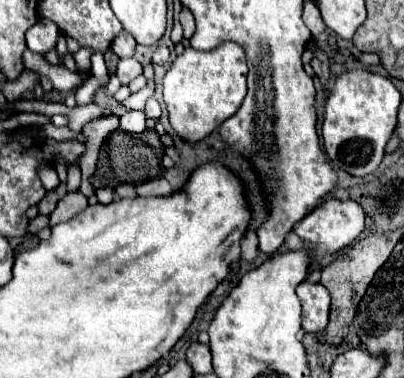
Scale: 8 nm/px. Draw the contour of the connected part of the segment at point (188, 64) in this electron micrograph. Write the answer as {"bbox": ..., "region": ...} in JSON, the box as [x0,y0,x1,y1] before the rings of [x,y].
{"bbox":[164,41,246,143],"region":[[[226,41],[212,51],[186,47],[164,77],[164,103],[174,131],[182,139],[196,143],[220,127],[240,109],[246,97],[246,73],[246,53],[238,43]]]}

